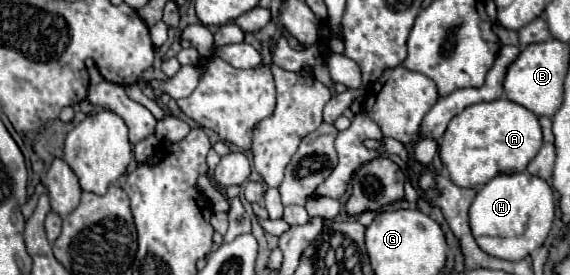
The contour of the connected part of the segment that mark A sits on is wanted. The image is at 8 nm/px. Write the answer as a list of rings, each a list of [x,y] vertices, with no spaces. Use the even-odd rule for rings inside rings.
[[[497,99],[491,103],[475,103],[455,115],[441,139],[439,155],[453,183],[459,187],[479,187],[499,173],[525,171],[541,143],[539,117],[519,103]]]

